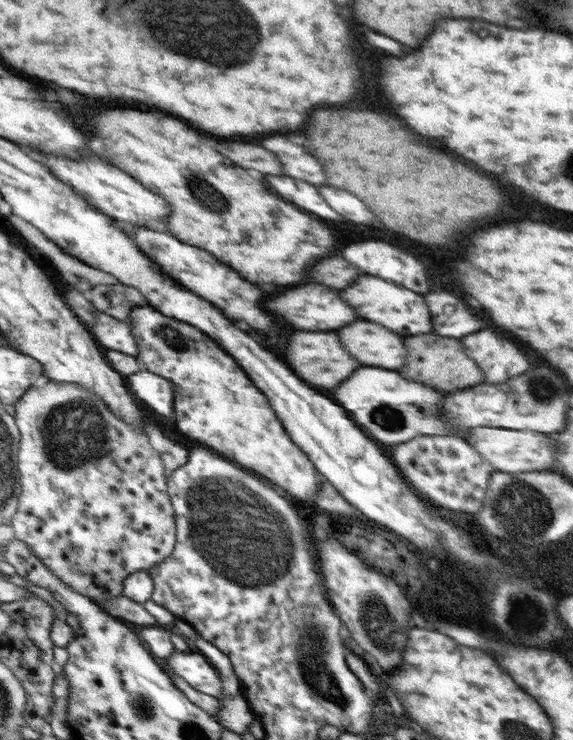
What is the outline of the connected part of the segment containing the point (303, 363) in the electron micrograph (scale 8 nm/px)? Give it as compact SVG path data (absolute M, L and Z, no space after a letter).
M296 332L288 340L288 360L298 370L300 378L306 378L306 382L322 386L322 388L336 388L340 382L344 382L356 368L362 364L350 356L340 338L334 332Z

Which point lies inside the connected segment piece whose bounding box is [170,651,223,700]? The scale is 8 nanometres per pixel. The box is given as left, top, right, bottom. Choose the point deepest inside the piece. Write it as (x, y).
(199, 673)

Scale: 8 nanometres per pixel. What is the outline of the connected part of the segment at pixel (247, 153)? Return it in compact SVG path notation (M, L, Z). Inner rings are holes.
M214 142L212 148L222 154L230 154L230 158L238 162L238 166L246 166L262 174L284 174L282 164L278 164L276 156L262 146L238 142Z

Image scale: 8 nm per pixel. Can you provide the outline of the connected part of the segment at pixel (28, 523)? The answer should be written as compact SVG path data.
M50 380L47 385L41 388L32 387L14 408L18 414L18 426L22 430L19 472L23 486L22 504L12 522L16 538L27 542L36 555L48 565L48 568L54 570L54 573L66 581L70 588L88 593L88 597L96 600L98 604L102 604L102 601L106 601L106 599L122 596L126 590L126 579L130 575L141 571L150 571L160 562L164 562L166 558L170 558L177 549L177 510L172 504L173 498L168 490L168 470L166 470L166 462L162 458L162 452L154 450L150 436L146 432L130 426L128 421L122 420L120 415L114 413L104 398L98 397L94 391L90 391L78 383L66 384Z

